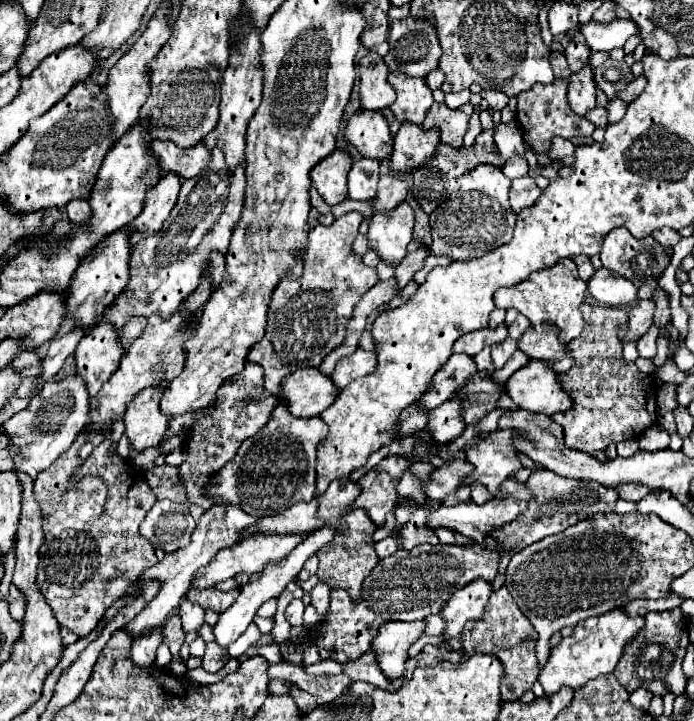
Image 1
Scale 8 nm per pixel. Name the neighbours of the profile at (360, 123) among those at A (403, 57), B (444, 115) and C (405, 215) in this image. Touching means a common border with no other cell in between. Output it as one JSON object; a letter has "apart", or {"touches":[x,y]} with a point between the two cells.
{"A":"apart","B":"apart","C":"apart"}

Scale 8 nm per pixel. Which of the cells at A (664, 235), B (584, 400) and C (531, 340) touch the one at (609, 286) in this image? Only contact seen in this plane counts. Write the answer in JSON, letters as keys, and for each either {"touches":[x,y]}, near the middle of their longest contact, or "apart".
{"A":"apart","B":{"touches":[612,306]},"C":"apart"}

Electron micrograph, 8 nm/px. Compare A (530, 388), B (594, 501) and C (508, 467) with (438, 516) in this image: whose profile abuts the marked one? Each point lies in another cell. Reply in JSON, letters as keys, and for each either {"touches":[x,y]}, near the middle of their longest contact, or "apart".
{"A":"apart","B":{"touches":[518,515]},"C":{"touches":[501,487]}}

